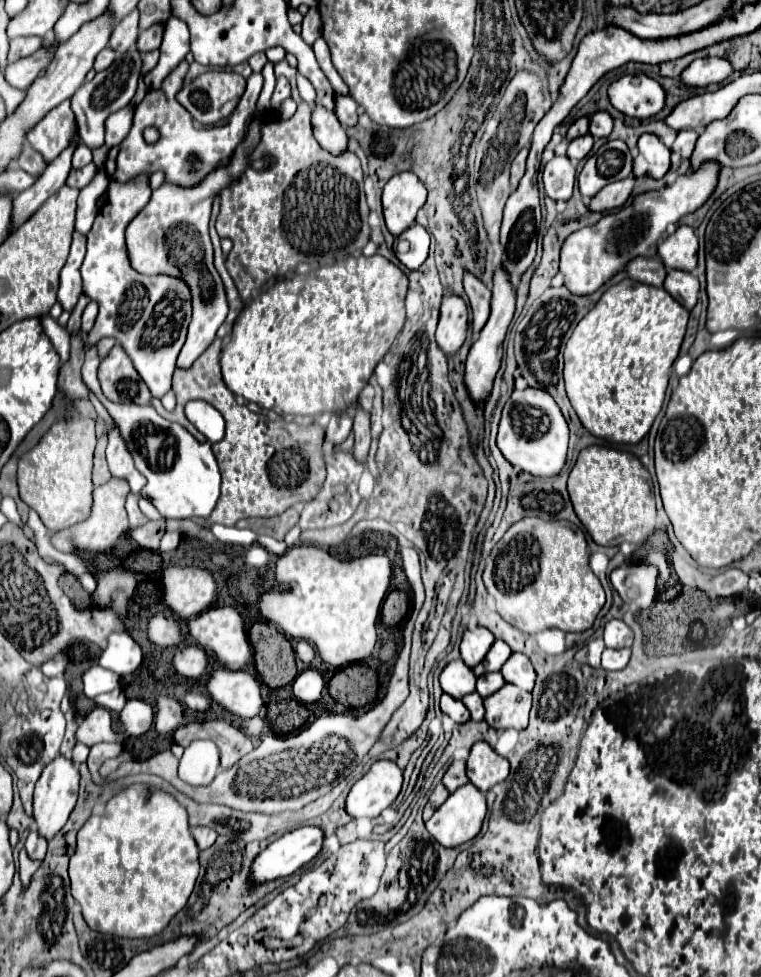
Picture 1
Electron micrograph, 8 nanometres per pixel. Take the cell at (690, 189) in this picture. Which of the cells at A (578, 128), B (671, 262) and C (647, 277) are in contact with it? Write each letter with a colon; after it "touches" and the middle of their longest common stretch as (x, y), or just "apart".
A: apart
B: touches (656, 247)
C: touches (637, 257)

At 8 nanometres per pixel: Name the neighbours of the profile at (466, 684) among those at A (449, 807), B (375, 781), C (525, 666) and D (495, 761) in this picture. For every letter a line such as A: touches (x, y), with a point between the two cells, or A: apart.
A: apart
B: apart
C: apart
D: apart

